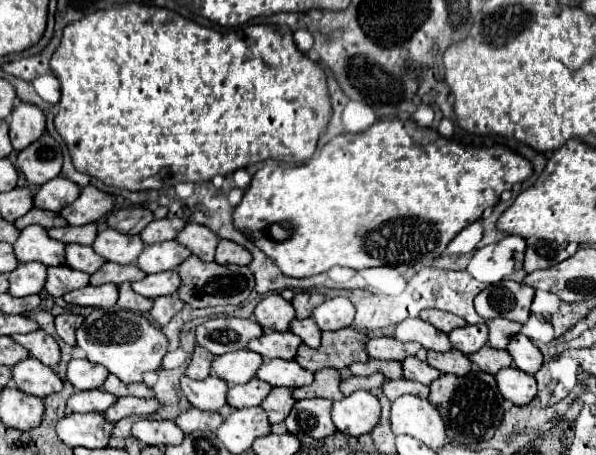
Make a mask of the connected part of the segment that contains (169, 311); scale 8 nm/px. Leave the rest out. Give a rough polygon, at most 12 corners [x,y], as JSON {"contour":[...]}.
{"contour":[[177,296],[153,300],[149,316],[165,326],[181,308]]}

